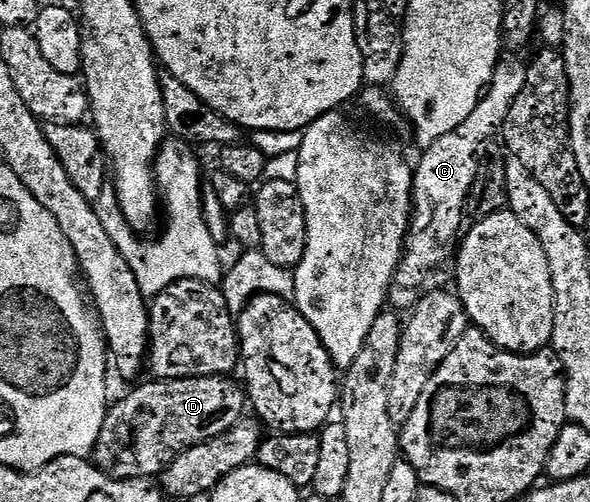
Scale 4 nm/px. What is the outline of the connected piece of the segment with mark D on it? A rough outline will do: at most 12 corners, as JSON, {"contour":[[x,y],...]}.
{"contour":[[227,376],[136,385],[93,451],[111,478],[162,475],[244,417]]}

